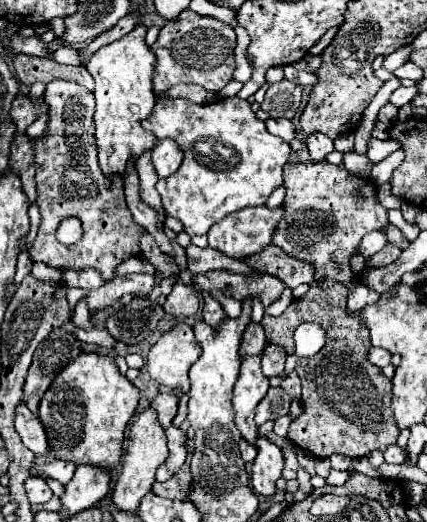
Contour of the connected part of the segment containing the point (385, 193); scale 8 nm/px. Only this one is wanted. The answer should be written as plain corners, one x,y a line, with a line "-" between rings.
384,183
377,187
378,200
384,207
392,209
399,209
402,204
402,200
391,194
391,187
389,183

